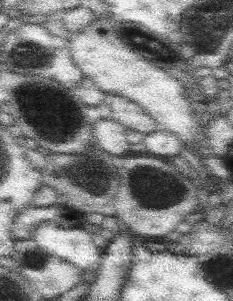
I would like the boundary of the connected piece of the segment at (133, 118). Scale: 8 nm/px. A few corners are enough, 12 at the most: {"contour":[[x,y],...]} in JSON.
{"contour":[[112,94],[113,119],[142,134],[158,130],[145,108],[121,94]]}

